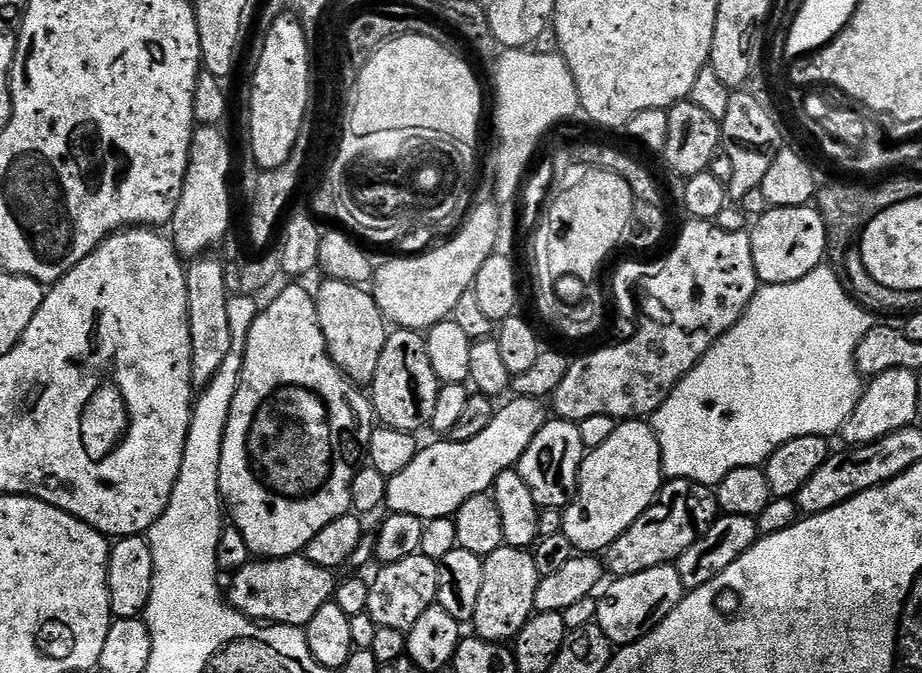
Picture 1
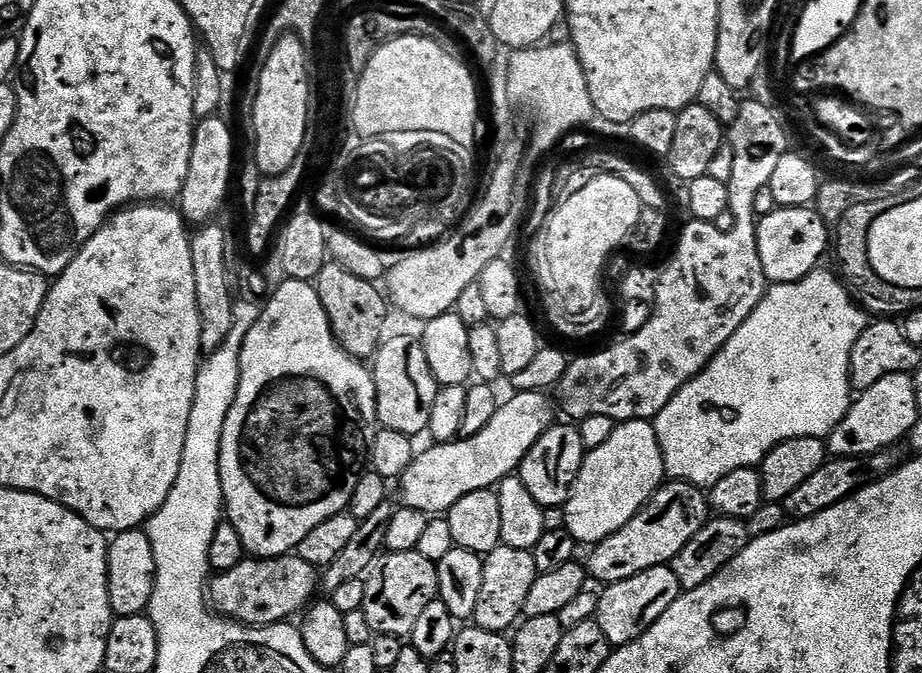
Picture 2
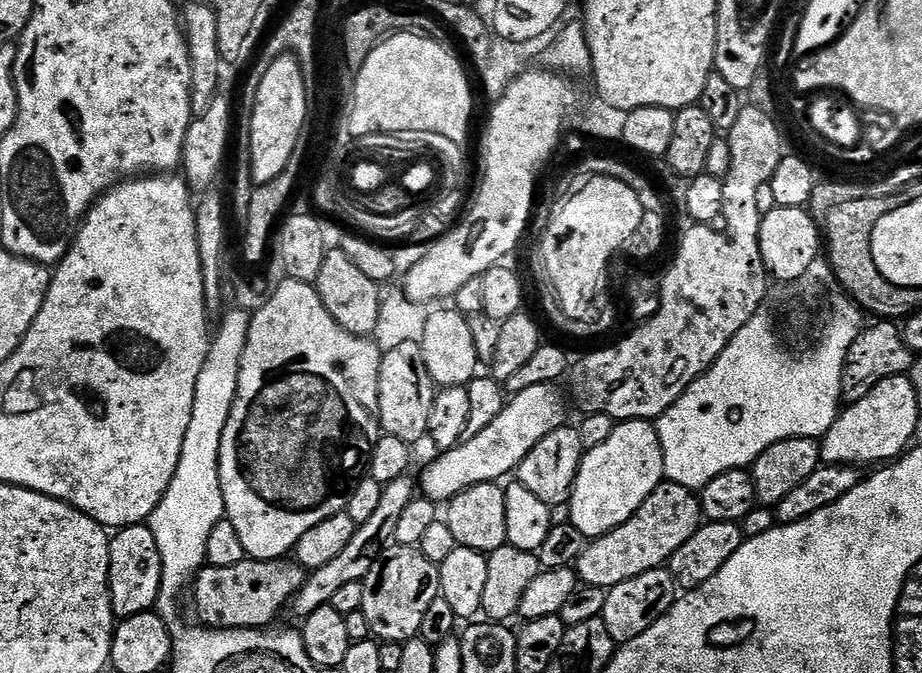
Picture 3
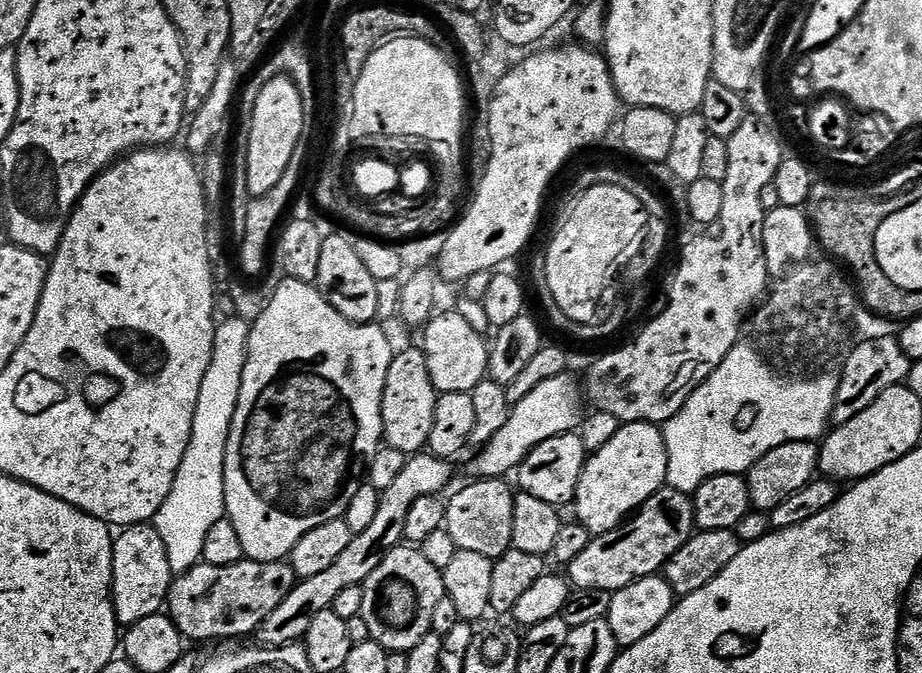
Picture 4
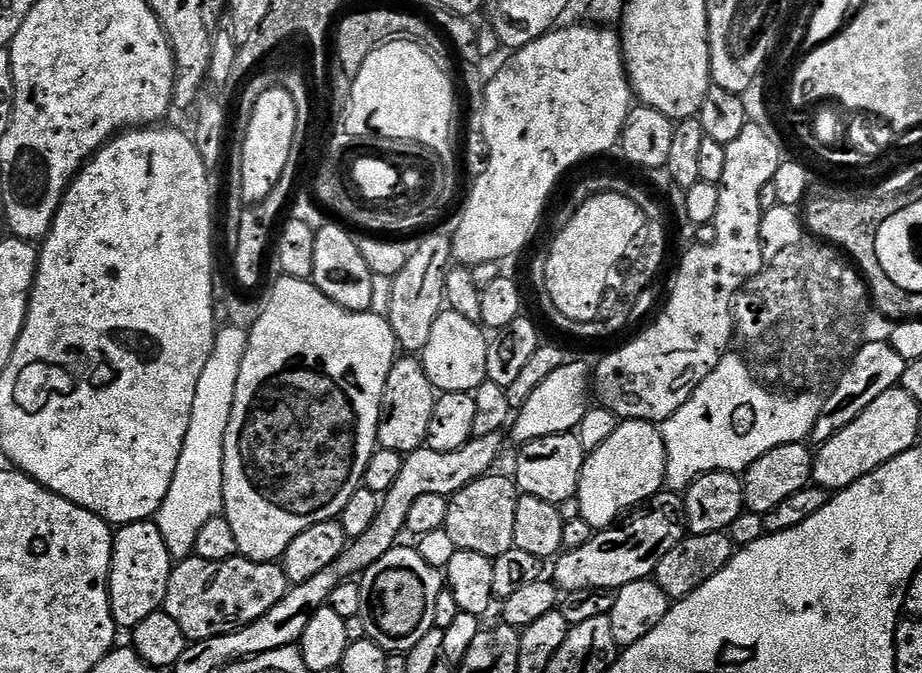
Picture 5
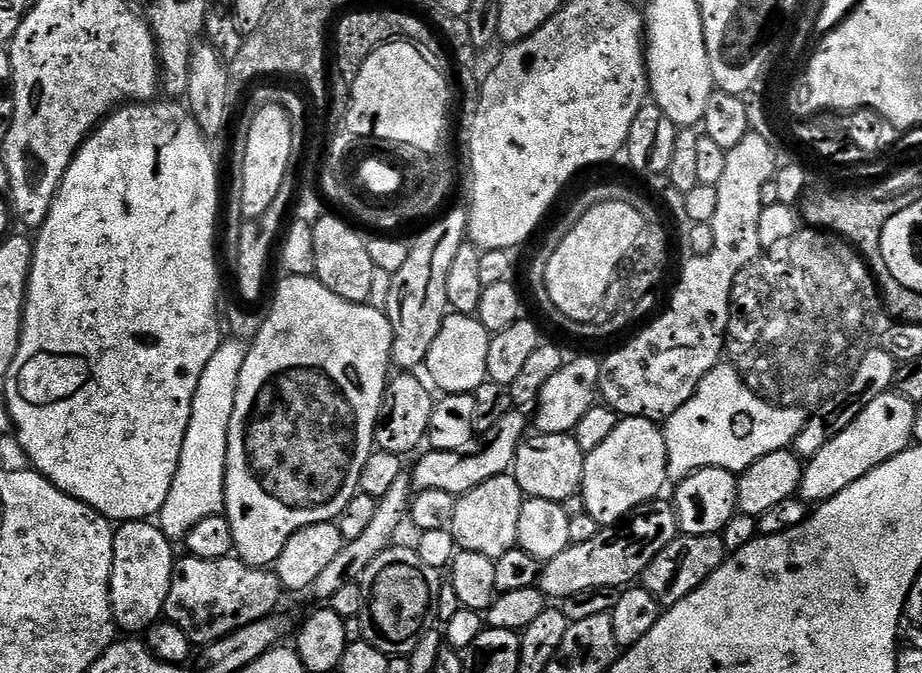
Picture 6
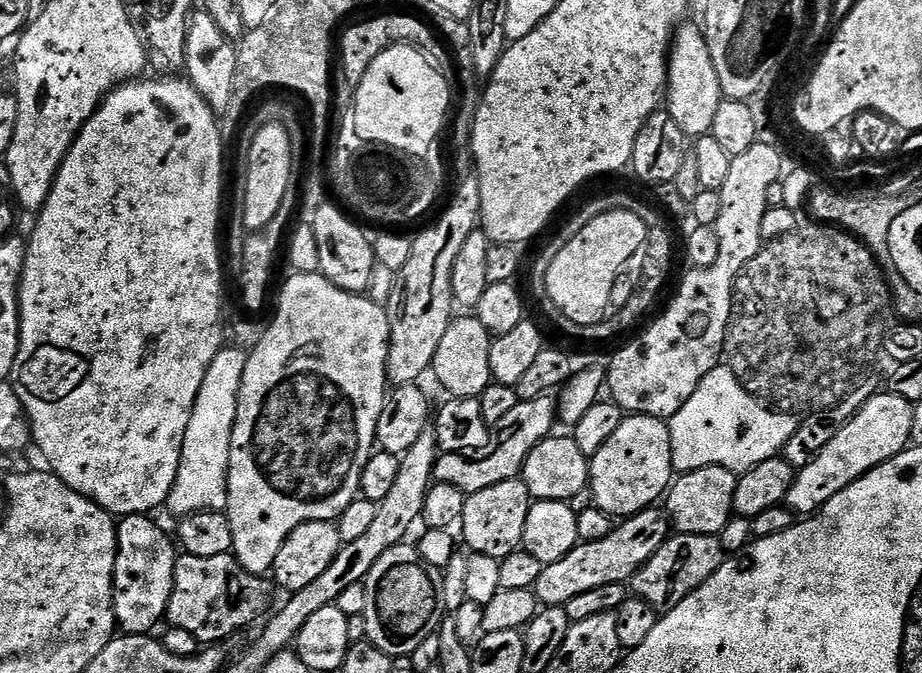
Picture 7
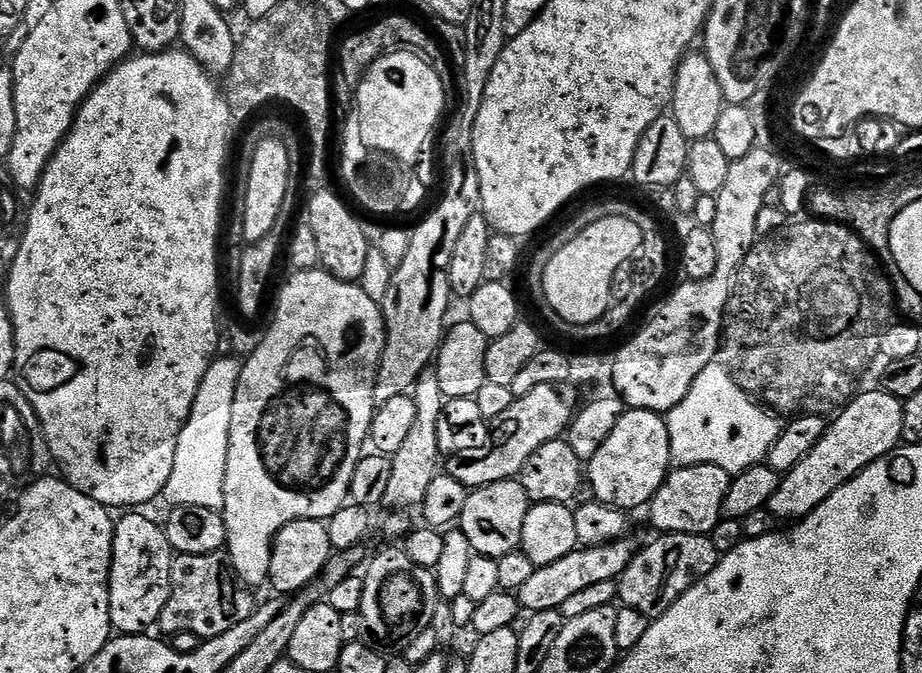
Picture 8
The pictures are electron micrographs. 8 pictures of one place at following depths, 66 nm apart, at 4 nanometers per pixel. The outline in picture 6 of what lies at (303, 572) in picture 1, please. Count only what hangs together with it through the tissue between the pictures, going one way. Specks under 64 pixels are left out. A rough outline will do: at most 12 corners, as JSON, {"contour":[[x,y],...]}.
{"contour":[[232,556],[172,565],[164,616],[210,645],[273,615],[275,571]]}

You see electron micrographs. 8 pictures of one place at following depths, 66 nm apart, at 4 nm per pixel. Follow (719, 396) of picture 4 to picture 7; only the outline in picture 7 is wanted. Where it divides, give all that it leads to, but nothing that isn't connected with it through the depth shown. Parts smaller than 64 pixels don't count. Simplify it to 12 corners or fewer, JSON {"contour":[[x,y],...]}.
{"contour":[[728,371],[672,416],[673,469],[737,474],[783,453],[769,416]]}

